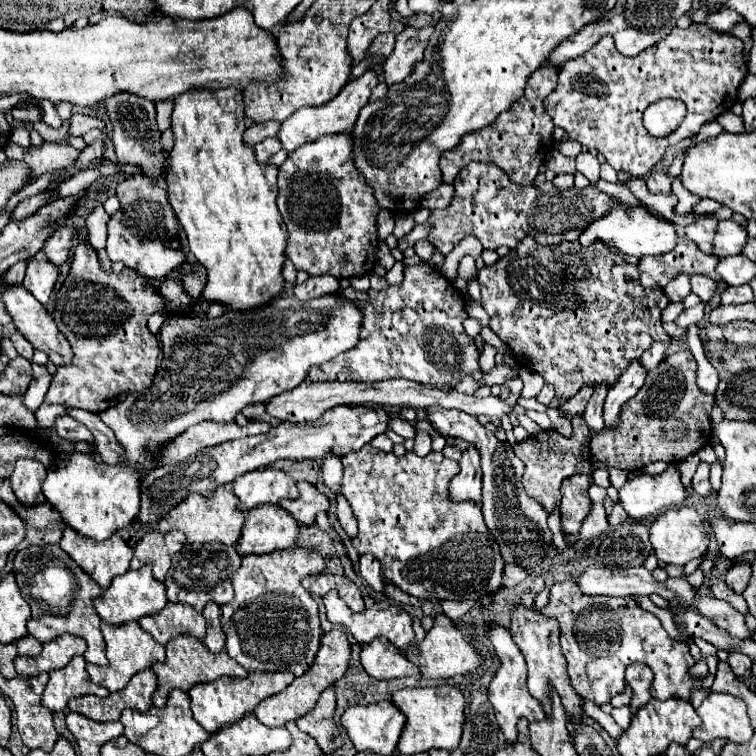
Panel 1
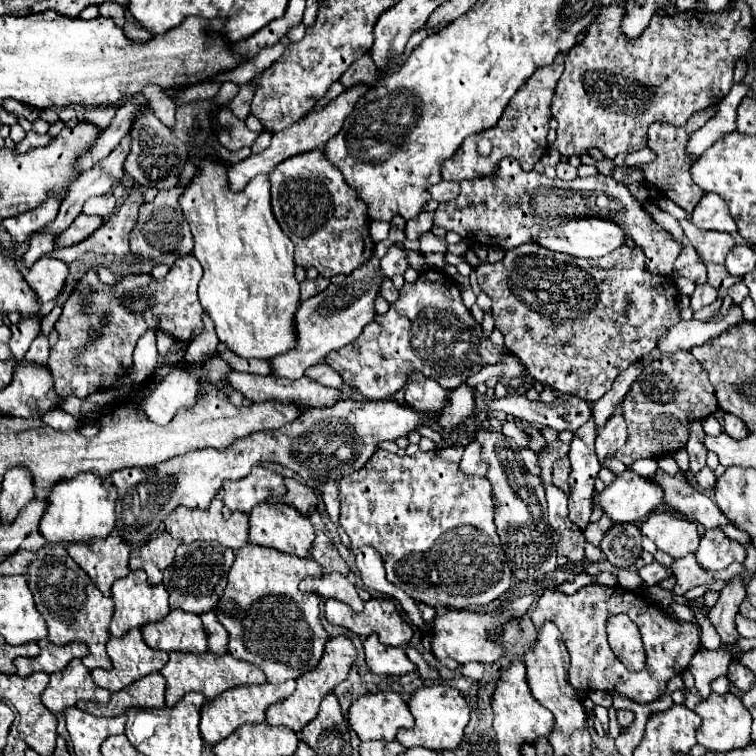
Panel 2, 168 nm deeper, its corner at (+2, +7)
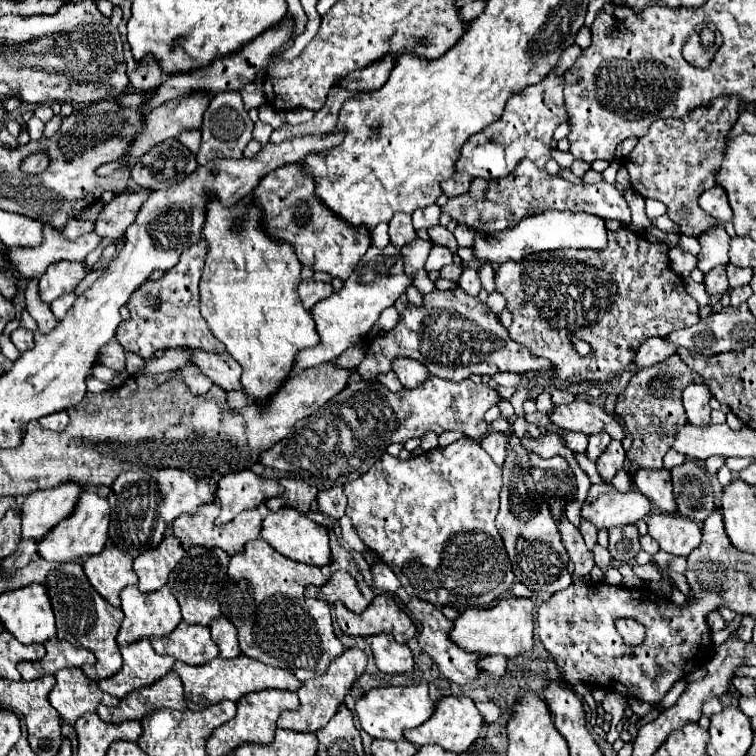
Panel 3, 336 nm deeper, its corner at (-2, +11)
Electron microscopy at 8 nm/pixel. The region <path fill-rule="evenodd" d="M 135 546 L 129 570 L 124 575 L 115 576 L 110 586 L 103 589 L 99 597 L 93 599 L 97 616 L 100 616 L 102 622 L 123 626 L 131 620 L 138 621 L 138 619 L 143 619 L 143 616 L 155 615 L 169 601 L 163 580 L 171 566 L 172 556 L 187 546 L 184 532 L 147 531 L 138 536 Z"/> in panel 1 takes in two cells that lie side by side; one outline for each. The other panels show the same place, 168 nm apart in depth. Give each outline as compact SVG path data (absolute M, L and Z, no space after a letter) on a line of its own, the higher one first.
M147 531L138 536L136 548L130 561L129 569L139 570L144 564L153 565L153 575L156 580L163 582L171 566L171 558L175 552L186 548L184 532Z
M144 564L139 570L129 569L124 575L115 576L110 586L103 589L99 597L93 599L94 608L101 621L114 626L123 626L131 620L143 619L143 616L155 615L168 603L165 584L154 578L153 565Z

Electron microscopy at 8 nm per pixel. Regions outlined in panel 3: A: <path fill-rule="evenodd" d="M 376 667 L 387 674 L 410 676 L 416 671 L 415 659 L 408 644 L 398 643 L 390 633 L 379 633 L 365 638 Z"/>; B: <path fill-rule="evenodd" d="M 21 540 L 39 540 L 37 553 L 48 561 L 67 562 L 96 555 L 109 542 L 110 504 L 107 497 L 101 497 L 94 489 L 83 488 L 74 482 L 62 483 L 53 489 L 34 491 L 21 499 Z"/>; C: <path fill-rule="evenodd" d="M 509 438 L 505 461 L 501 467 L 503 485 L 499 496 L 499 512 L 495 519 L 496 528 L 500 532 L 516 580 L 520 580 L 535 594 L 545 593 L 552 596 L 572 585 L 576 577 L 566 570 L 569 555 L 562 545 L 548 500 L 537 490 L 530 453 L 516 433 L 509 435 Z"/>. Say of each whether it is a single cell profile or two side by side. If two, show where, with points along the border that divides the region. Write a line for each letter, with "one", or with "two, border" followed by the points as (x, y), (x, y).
A: one
B: two, border (83, 488), (79, 492), (79, 496), (69, 515), (60, 520), (40, 540)
C: one

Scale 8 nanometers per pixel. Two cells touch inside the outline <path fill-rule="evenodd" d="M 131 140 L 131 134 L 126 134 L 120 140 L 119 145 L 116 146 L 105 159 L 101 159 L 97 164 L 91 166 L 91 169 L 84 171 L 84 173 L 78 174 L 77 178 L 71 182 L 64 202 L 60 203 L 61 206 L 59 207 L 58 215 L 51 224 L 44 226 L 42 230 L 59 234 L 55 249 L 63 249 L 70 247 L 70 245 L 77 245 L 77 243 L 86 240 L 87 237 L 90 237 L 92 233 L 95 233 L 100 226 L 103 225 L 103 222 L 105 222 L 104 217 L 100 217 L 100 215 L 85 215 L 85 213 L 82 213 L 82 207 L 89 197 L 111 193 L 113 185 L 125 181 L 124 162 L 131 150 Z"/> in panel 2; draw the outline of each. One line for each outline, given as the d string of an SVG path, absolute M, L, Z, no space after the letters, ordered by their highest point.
M126 134L120 140L119 145L116 146L105 159L101 159L97 164L91 166L91 169L84 171L84 173L78 174L77 178L71 182L64 202L60 203L61 206L59 207L58 215L51 224L44 226L42 231L62 234L64 230L68 229L69 225L72 225L74 219L77 219L80 214L82 214L84 202L89 199L89 197L111 193L113 185L125 181L124 162L131 150L131 140L131 134Z
M80 214L77 219L74 219L72 225L69 225L68 229L59 234L55 249L77 245L77 243L86 240L87 237L90 237L92 233L95 233L103 225L103 222L105 222L105 218L100 217L100 215Z

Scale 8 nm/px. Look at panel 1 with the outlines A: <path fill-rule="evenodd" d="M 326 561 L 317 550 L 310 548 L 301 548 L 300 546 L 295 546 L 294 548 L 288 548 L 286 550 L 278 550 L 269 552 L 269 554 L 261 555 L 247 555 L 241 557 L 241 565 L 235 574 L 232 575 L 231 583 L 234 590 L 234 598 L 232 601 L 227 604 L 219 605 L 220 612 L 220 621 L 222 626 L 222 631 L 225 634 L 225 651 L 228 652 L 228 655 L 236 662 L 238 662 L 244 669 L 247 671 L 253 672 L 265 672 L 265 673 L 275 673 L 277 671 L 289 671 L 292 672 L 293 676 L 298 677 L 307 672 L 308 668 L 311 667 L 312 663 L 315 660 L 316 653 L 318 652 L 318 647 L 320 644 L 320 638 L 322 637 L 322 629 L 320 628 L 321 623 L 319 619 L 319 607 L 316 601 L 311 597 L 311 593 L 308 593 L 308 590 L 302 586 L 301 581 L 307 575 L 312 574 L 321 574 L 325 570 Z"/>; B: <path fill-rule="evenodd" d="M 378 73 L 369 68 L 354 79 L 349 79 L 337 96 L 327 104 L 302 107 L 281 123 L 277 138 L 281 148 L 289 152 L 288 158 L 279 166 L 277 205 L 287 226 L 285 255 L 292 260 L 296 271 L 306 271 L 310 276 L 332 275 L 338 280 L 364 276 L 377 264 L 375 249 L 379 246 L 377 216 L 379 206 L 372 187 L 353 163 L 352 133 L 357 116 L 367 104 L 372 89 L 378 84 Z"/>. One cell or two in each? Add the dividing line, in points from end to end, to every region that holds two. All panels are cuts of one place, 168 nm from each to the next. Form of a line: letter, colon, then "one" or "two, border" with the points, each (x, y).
A: one
B: two, border (350, 133), (324, 134), (302, 144), (289, 153)

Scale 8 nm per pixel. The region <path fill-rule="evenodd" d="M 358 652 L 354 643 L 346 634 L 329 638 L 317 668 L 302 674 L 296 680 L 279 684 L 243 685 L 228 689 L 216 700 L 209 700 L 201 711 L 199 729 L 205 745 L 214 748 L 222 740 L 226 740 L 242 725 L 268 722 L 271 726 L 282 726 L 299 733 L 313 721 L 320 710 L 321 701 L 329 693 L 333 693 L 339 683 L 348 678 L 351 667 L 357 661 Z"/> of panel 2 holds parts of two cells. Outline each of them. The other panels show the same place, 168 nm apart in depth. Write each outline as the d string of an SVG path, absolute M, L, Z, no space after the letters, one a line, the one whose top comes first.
M346 634L329 638L317 668L302 674L295 680L296 689L294 693L290 694L290 697L267 709L266 722L268 722L268 725L286 727L295 731L295 733L302 731L305 725L308 725L318 715L320 704L324 697L329 693L333 693L337 685L348 678L351 667L357 661L357 656L358 652L356 647L354 647L354 643Z
M289 680L279 684L243 685L228 689L221 693L216 700L209 700L208 705L201 711L199 729L205 745L214 748L222 740L226 740L242 725L266 722L266 711L272 705L286 700L296 689L296 681Z

